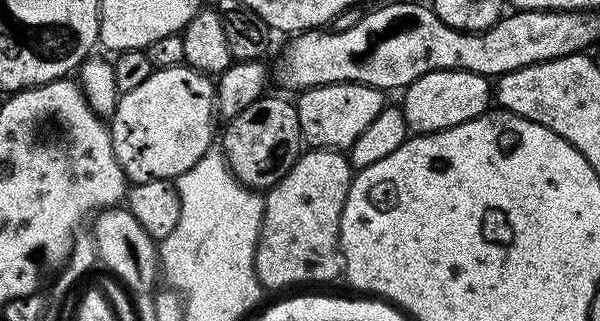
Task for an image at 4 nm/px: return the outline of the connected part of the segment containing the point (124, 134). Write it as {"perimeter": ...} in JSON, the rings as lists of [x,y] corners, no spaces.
{"perimeter":[[[186,64],[174,66],[173,68],[165,68],[164,70],[155,70],[149,76],[149,80],[145,80],[145,84],[140,84],[138,88],[133,88],[133,92],[125,92],[118,95],[118,102],[115,106],[114,113],[109,118],[109,129],[111,132],[111,147],[117,156],[117,164],[123,169],[123,175],[126,176],[128,183],[140,183],[153,181],[155,179],[176,180],[187,171],[193,168],[195,164],[203,156],[207,150],[212,149],[214,140],[217,138],[217,130],[215,134],[215,122],[217,123],[217,111],[215,108],[215,82],[208,75],[200,74],[198,70]]]}

